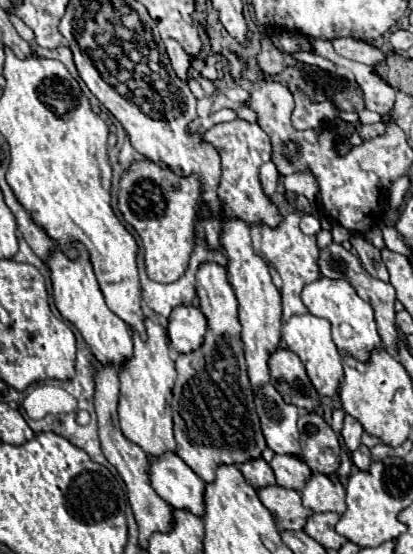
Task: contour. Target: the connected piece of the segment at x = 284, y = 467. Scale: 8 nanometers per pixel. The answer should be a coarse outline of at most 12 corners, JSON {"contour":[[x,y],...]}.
{"contour":[[275,454],[277,484],[301,490],[311,468],[299,456]]}

